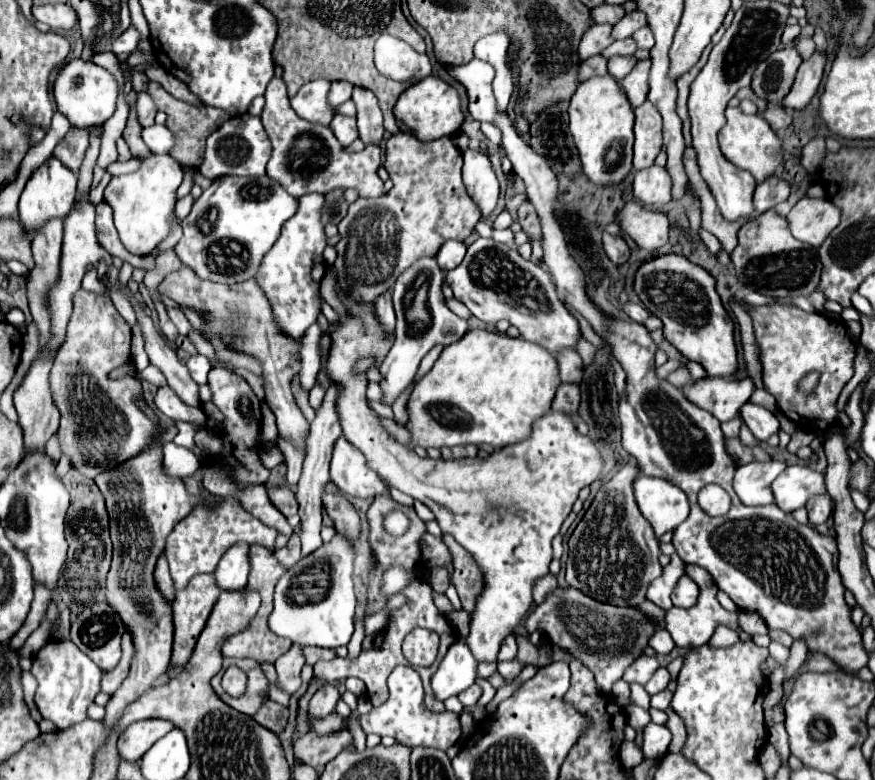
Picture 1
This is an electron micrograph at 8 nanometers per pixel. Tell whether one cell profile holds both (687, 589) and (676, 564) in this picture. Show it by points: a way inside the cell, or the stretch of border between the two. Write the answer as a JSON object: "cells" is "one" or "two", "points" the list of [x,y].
{"cells":"two","points":[[673,606],[671,596],[673,595],[674,589],[677,587],[678,581],[684,575],[687,574]]}

